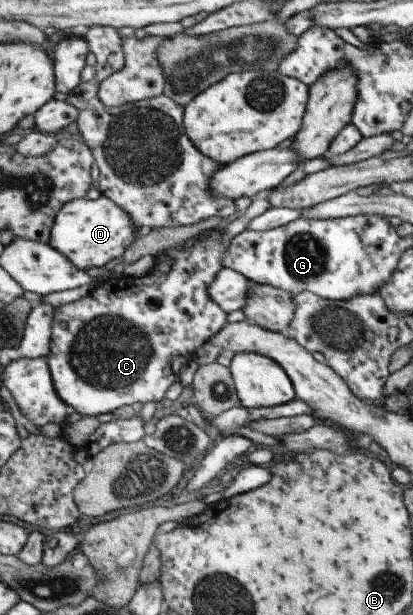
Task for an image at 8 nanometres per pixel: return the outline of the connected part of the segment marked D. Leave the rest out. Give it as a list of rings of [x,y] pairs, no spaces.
[[[102,195],[96,200],[75,199],[67,203],[58,216],[49,244],[72,260],[82,271],[89,268],[107,266],[111,260],[125,254],[138,236],[145,231],[139,230],[130,214],[114,200]]]

